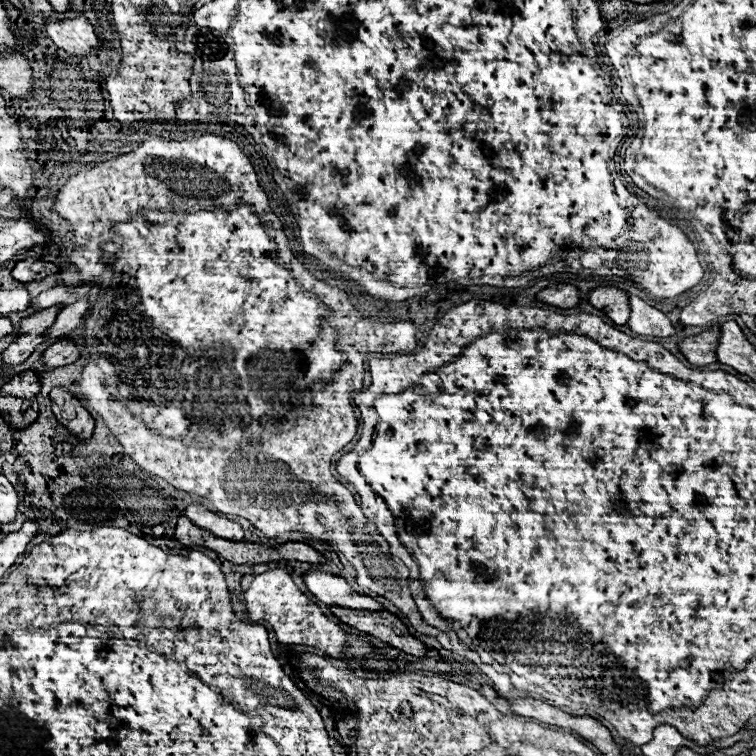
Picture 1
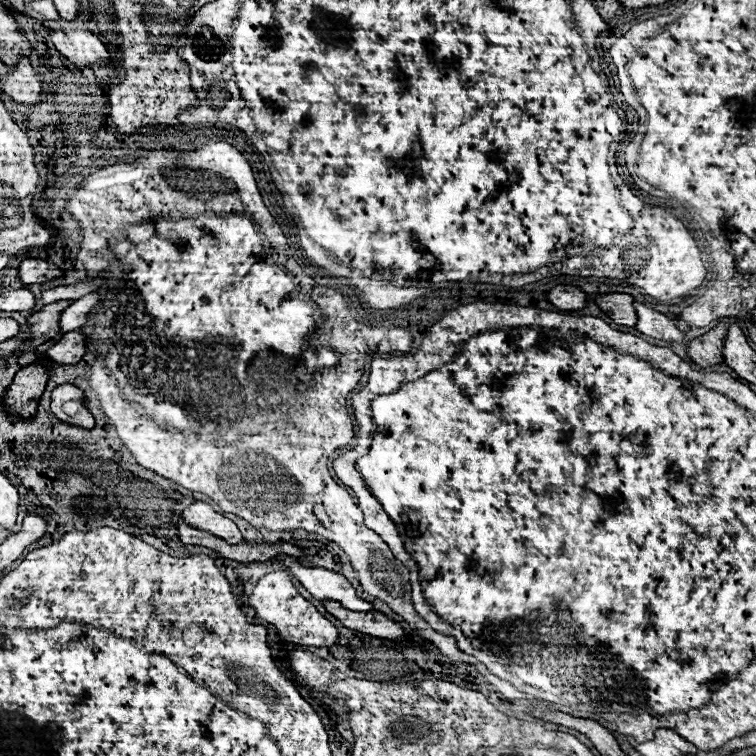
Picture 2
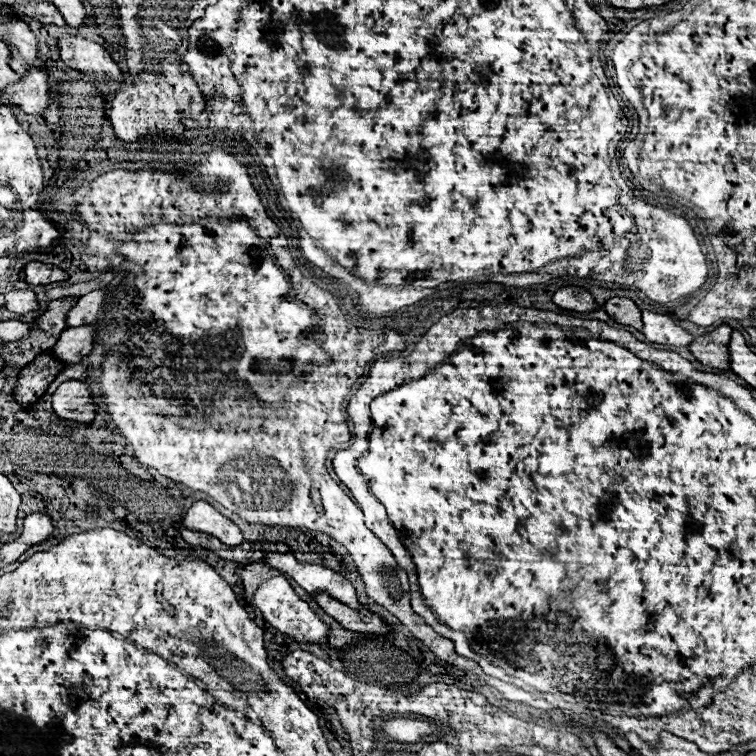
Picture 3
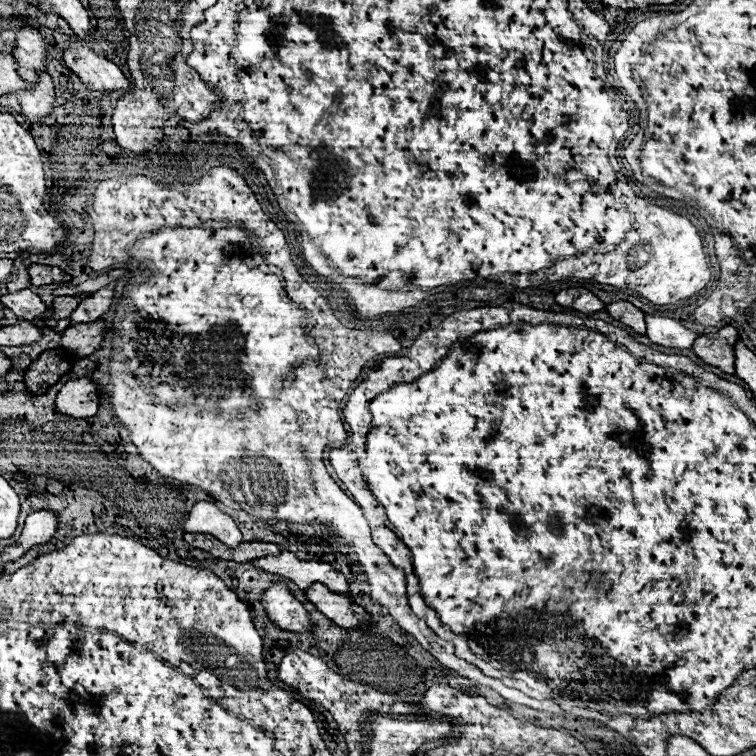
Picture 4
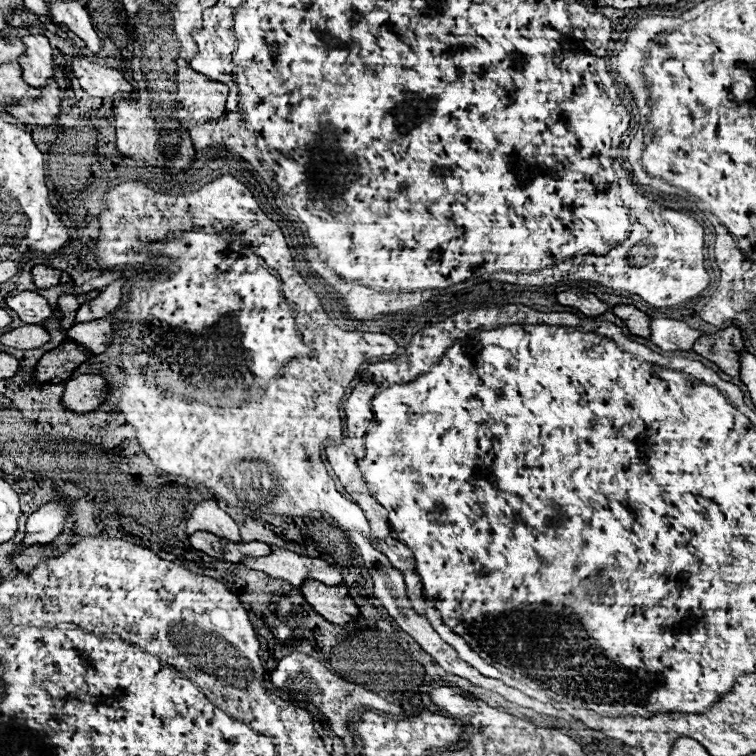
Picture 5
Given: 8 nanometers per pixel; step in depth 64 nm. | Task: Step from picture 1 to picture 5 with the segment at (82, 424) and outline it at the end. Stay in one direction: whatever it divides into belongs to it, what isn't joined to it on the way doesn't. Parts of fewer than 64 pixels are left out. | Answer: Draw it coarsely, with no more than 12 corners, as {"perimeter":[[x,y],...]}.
{"perimeter":[[92,374],[66,382],[62,406],[76,414],[94,412],[108,384]]}

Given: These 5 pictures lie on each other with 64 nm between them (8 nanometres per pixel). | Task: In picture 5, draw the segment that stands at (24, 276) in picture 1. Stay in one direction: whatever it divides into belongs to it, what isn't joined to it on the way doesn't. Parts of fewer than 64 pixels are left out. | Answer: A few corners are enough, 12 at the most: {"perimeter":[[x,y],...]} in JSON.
{"perimeter":[[34,266],[32,276],[38,288],[70,282],[66,272]]}

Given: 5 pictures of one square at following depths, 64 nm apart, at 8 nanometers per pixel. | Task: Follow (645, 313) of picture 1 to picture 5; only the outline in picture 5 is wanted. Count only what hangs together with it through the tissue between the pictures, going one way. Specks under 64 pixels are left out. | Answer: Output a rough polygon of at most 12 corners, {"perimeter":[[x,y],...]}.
{"perimeter":[[672,318],[650,320],[662,350],[692,350],[700,330]]}

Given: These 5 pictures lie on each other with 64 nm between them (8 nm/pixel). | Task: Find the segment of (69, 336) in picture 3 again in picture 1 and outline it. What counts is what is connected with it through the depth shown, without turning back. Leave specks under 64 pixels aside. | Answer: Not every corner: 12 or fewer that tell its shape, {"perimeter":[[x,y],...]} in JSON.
{"perimeter":[[60,340],[42,354],[42,370],[50,372],[78,360],[72,340]]}

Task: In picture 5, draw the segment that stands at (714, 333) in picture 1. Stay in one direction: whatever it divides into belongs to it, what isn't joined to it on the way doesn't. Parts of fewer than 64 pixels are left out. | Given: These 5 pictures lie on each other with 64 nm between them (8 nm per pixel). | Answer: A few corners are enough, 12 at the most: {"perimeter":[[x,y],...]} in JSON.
{"perimeter":[[736,326],[700,336],[692,350],[740,376],[744,342]]}

